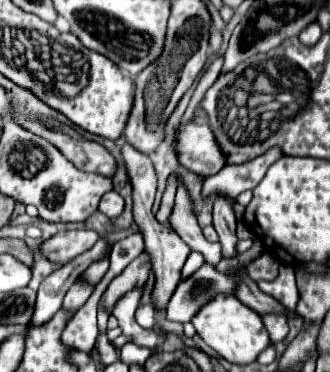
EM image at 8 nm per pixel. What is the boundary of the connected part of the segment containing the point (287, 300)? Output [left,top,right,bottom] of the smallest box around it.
[258,265,298,311]

